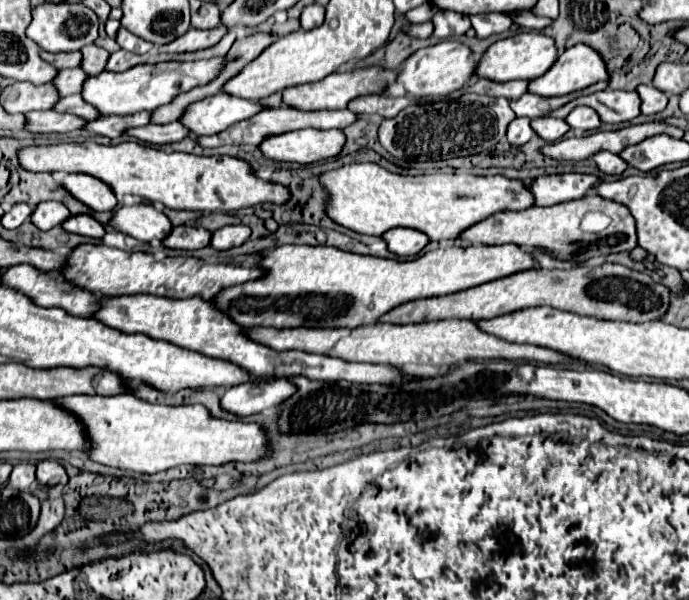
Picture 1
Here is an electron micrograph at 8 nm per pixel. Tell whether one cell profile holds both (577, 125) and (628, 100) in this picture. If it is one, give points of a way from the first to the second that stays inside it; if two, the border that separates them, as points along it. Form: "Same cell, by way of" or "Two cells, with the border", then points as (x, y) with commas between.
Two cells, with the border (566, 120), (566, 117), (576, 107), (586, 106), (591, 107), (592, 109), (595, 109), (598, 112), (598, 117), (601, 119), (601, 124)

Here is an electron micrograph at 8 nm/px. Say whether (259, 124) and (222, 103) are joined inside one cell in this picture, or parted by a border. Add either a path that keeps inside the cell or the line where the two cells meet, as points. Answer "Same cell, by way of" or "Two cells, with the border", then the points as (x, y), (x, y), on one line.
Two cells, with the border (195, 136), (216, 135), (216, 133), (228, 130), (236, 123), (251, 119), (254, 115), (259, 115), (262, 111), (269, 108)

